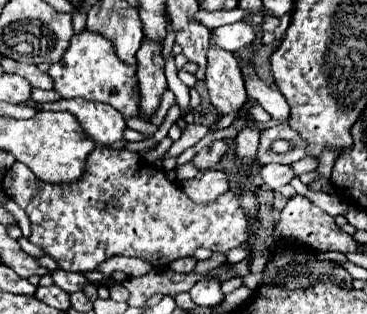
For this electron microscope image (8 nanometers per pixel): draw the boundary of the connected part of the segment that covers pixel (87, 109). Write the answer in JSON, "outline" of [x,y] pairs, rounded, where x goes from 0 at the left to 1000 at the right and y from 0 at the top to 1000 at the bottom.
{"outline":[[[188,312],[188,318],[128,325],[128,331],[101,325],[101,331],[79,331],[79,338],[95,338],[101,350],[193,357],[199,369],[210,369],[221,401],[237,414],[237,427],[253,439],[253,452],[270,465],[302,465],[302,459],[335,446],[341,389],[335,389],[330,363],[297,331],[253,325],[253,318],[232,318],[232,312]]]}

